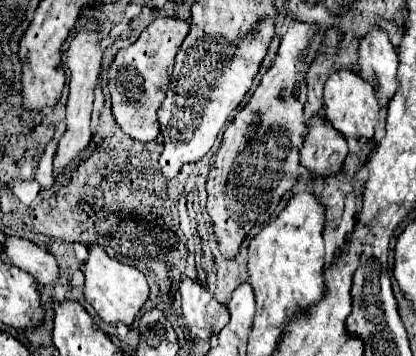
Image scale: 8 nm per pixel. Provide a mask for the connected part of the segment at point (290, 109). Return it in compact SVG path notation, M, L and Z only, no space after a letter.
M293 20L289 24L273 66L261 78L261 84L255 88L247 106L235 114L211 158L207 212L211 216L219 248L227 258L237 254L249 230L271 218L281 196L289 192L299 178L299 150L307 134L303 108L307 102L305 78L309 62L305 62L303 56L309 52L315 30L317 26L301 20Z

